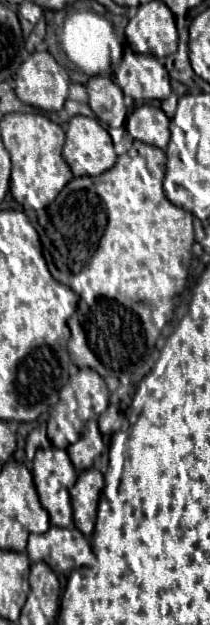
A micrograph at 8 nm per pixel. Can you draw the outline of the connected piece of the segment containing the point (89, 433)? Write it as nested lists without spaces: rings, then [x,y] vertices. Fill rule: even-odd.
[[[91,419],[91,421],[85,423],[79,441],[67,447],[67,453],[69,453],[71,463],[75,465],[75,469],[85,471],[85,469],[93,467],[95,457],[99,457],[105,447],[102,434],[99,433],[99,427],[97,427],[97,421]]]

